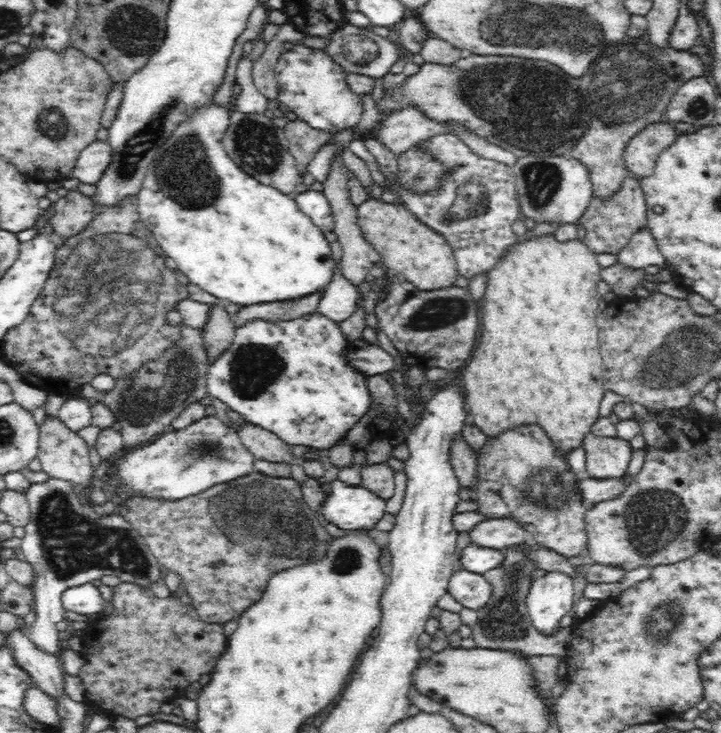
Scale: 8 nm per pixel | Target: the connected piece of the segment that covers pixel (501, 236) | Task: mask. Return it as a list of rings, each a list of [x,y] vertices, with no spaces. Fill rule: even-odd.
[[[438,134],[419,144],[450,167],[450,176],[438,192],[416,194],[393,184],[397,159],[380,139],[366,137],[363,144],[377,160],[386,183],[405,200],[404,206],[434,229],[434,232],[446,237],[458,264],[458,274],[470,278],[472,275],[488,272],[498,264],[504,250],[518,240],[510,227],[516,216],[521,218],[517,196],[514,194],[515,177],[510,165],[476,155],[454,134]]]

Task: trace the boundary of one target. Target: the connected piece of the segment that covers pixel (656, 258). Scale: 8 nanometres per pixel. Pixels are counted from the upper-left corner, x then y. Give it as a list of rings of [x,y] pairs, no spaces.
[[[642,227],[632,233],[628,244],[617,254],[618,262],[632,268],[642,268],[656,264],[665,266],[665,258],[660,252],[654,235],[647,227]]]

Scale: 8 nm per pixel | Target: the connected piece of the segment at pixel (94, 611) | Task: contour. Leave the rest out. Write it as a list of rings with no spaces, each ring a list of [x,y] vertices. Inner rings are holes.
[[[86,583],[75,586],[62,592],[62,607],[68,612],[78,614],[100,615],[104,601],[100,590],[93,583]]]

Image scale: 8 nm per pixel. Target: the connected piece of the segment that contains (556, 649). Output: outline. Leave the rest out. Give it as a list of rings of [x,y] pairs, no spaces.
[[[522,543],[512,547],[500,549],[502,563],[496,565],[498,574],[486,572],[486,580],[492,587],[489,601],[477,611],[477,621],[471,626],[471,637],[478,648],[490,650],[519,651],[529,656],[560,656],[569,651],[570,642],[573,640],[572,627],[560,628],[554,636],[542,636],[528,617],[525,600],[529,592],[529,586],[533,582],[534,570],[537,564],[529,556],[529,548],[534,550],[533,544]]]

